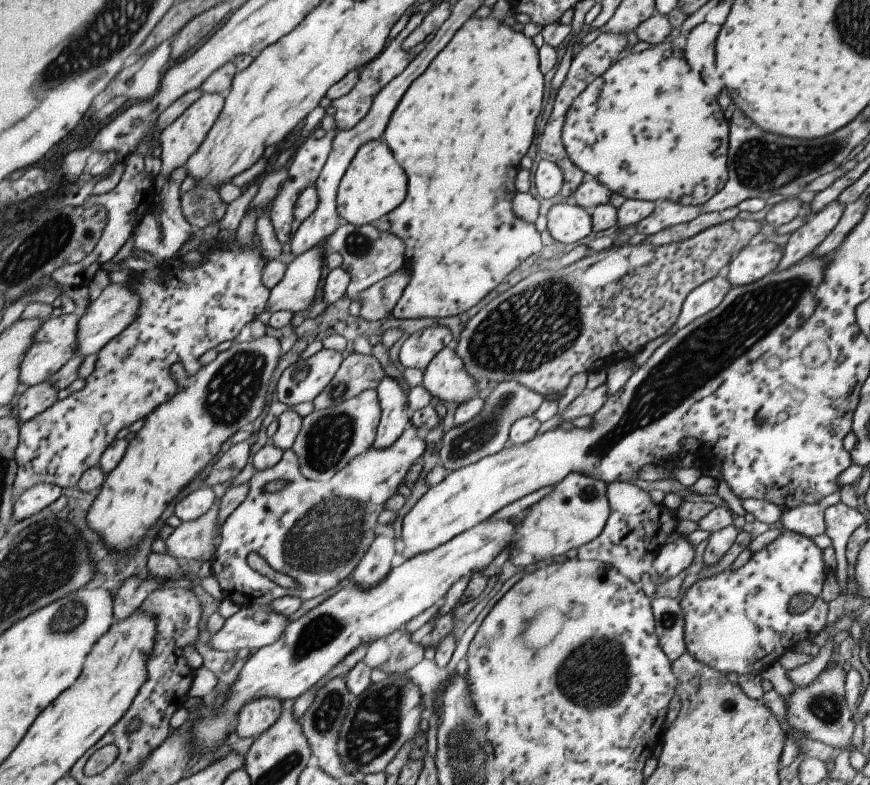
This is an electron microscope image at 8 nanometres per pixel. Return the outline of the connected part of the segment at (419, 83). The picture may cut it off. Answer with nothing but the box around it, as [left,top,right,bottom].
[381,18,543,321]

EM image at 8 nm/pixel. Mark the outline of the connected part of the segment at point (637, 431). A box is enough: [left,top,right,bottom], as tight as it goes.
[397,255,831,561]

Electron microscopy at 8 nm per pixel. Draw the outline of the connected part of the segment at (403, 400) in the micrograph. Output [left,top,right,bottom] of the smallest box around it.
[371,376,410,448]

